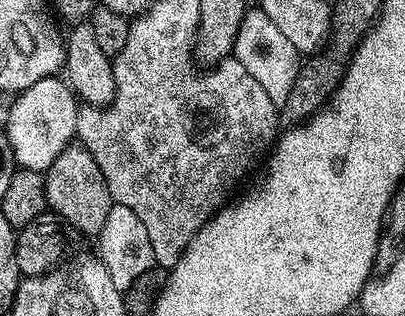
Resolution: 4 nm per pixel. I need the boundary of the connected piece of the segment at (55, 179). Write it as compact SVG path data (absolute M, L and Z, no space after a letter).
M68 145L55 158L53 165L45 172L45 193L48 208L70 230L72 227L73 230L80 231L83 235L98 237L101 229L105 229L105 221L109 217L109 209L113 200L109 193L109 185L101 173L101 165L93 161L93 153L89 153L87 147Z

